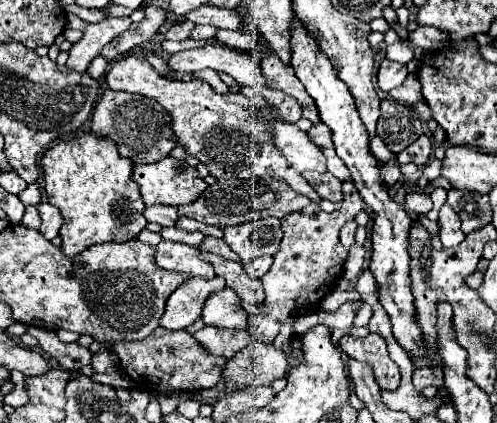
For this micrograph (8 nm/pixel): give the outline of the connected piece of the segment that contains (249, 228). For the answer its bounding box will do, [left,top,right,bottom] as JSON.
[223,218,281,262]

